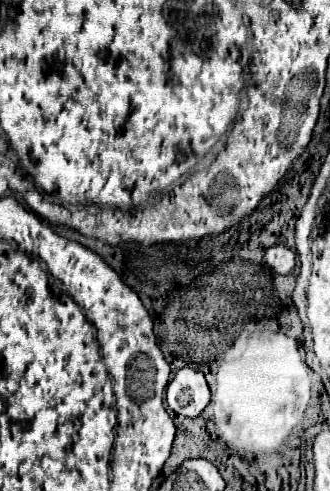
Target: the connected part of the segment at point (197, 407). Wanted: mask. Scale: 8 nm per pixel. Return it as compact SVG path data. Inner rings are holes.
M180 369L168 385L168 405L176 415L198 417L210 401L210 389L202 371Z

